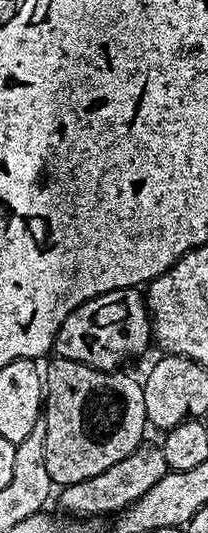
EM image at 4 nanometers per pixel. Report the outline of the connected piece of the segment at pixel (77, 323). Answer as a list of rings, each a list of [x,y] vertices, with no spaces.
[[[116,288],[83,302],[59,326],[55,352],[62,360],[79,362],[112,372],[124,360],[137,356],[151,344],[149,305],[137,288]]]

